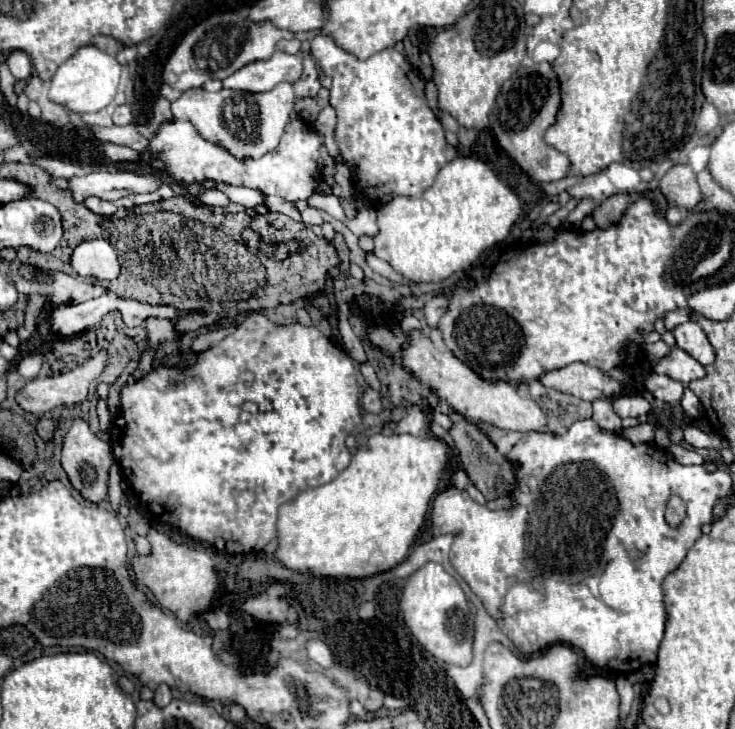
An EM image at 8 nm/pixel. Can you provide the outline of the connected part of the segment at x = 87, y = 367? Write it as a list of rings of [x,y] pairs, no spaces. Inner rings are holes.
[[[101,350],[99,354],[95,354],[93,358],[85,360],[83,364],[75,366],[75,368],[69,370],[69,372],[61,372],[61,374],[55,374],[55,376],[29,380],[29,382],[15,394],[15,402],[17,402],[25,412],[31,412],[31,414],[45,414],[45,412],[49,412],[51,408],[57,408],[57,406],[81,404],[81,402],[87,398],[87,388],[89,388],[89,384],[103,372],[105,364],[107,364],[107,352]]]

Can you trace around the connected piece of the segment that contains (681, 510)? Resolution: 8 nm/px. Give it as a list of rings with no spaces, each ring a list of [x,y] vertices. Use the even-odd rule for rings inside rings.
[[[673,495],[673,498],[671,498],[669,504],[667,504],[667,510],[665,510],[665,520],[667,520],[667,524],[669,524],[669,526],[679,526],[685,516],[685,503],[680,497]]]

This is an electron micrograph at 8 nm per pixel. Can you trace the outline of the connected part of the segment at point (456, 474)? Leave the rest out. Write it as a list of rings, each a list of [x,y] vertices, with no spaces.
[[[455,468],[455,470],[451,472],[451,484],[457,486],[459,490],[465,490],[465,488],[467,488],[469,478],[467,478],[467,474],[465,474],[463,468]]]

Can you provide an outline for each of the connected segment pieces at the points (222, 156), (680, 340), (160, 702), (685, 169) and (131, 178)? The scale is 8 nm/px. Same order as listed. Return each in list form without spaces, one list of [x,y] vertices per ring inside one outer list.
[[[293,116],[289,124],[285,126],[281,142],[275,150],[267,152],[265,156],[257,160],[237,158],[227,148],[211,140],[205,140],[191,122],[173,118],[173,120],[163,122],[159,130],[151,136],[143,152],[143,158],[153,158],[153,160],[163,162],[165,172],[177,186],[201,184],[203,180],[213,180],[213,182],[221,182],[229,186],[257,188],[265,194],[281,196],[285,200],[305,200],[317,190],[321,182],[321,174],[317,168],[321,142],[323,142],[321,134],[315,134],[313,128],[301,116]]]
[[[689,320],[685,324],[679,324],[673,330],[673,334],[675,334],[677,346],[681,350],[685,350],[687,354],[691,354],[697,362],[701,362],[703,366],[715,362],[715,350],[709,344],[703,328],[695,320]]]
[[[159,684],[157,690],[155,690],[155,698],[153,698],[153,702],[155,702],[157,706],[167,706],[167,704],[171,702],[171,698],[173,698],[171,688],[169,688],[167,684]]]
[[[675,164],[661,180],[659,190],[669,204],[679,208],[695,208],[703,200],[703,192],[697,184],[697,176],[687,164]]]
[[[127,170],[117,172],[93,172],[87,176],[79,176],[69,180],[69,190],[77,200],[85,200],[85,196],[97,196],[103,200],[117,200],[135,192],[151,192],[161,184],[155,174],[137,174]]]

